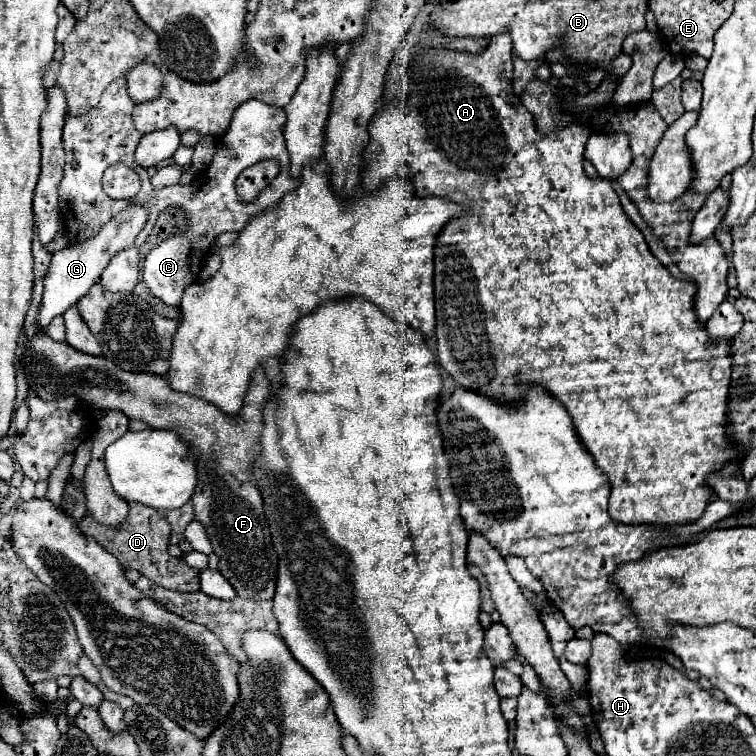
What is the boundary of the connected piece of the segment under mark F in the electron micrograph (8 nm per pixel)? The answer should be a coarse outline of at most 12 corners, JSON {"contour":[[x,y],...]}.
{"contour":[[46,334],[18,356],[42,400],[76,394],[172,430],[218,570],[272,600],[278,556],[252,472],[272,386],[238,416]]}

